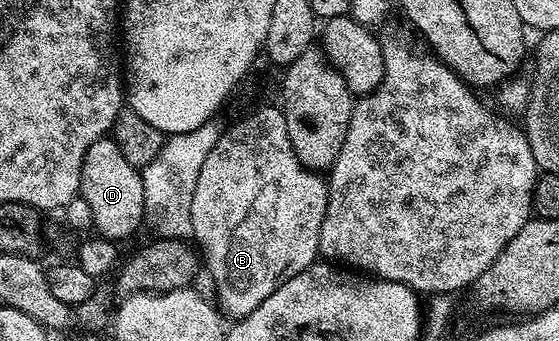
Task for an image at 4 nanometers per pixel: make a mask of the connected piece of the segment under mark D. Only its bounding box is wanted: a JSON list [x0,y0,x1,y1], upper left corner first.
[80,138,145,242]

